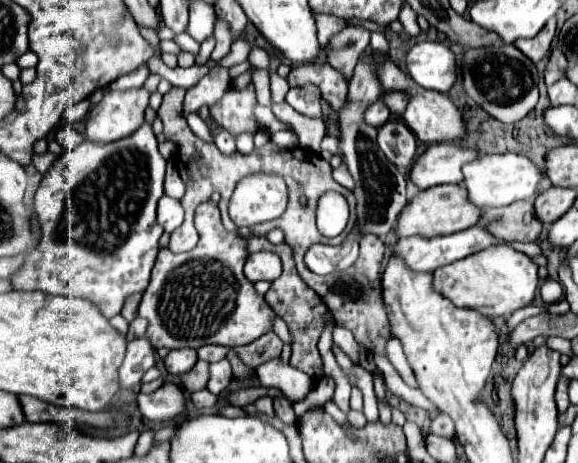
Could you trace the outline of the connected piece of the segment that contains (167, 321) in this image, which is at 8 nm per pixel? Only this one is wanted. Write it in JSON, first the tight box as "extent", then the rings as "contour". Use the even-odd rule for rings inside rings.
{"extent":[136,201,274,349],"contour":[[[212,201],[196,209],[194,223],[200,233],[200,243],[192,251],[174,255],[168,249],[160,249],[158,253],[152,281],[136,313],[148,321],[146,339],[154,349],[198,349],[208,343],[226,347],[246,345],[270,331],[270,321],[274,317],[266,299],[256,293],[254,283],[242,273],[248,257],[246,241],[238,233],[224,229],[220,211]],[[174,333],[188,333],[188,339],[178,339]]]}

